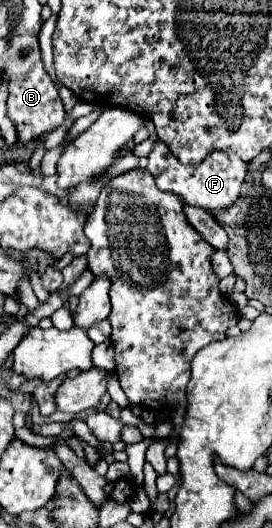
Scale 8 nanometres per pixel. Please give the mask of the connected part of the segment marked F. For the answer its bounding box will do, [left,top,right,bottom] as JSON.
[147,140,247,212]

